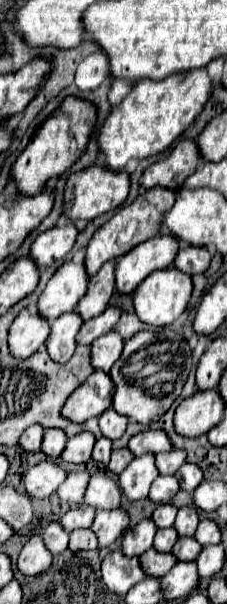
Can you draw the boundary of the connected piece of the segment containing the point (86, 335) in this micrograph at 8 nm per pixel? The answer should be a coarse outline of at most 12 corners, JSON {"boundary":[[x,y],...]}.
{"boundary":[[110,305],[102,315],[84,321],[76,341],[90,345],[112,331],[122,309]]}

